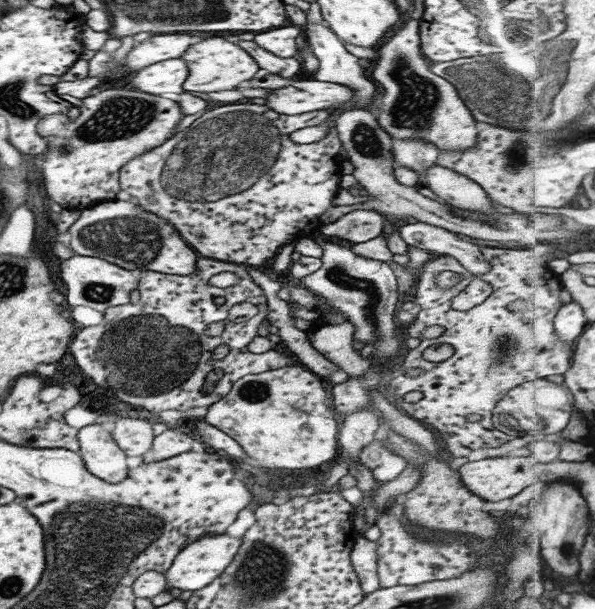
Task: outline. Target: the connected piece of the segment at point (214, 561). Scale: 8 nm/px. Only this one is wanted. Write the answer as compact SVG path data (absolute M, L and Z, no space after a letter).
M216 534L206 536L186 545L176 553L170 567L164 572L165 582L168 588L178 588L178 590L200 590L214 581L220 573L224 572L232 557L238 551L238 545L242 543L242 538L232 538L228 534Z

